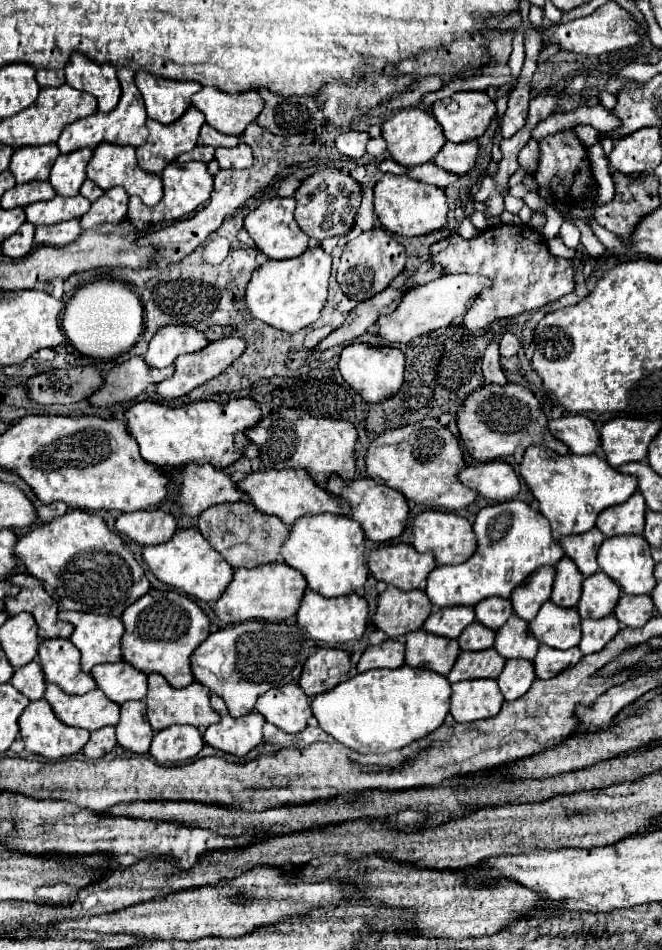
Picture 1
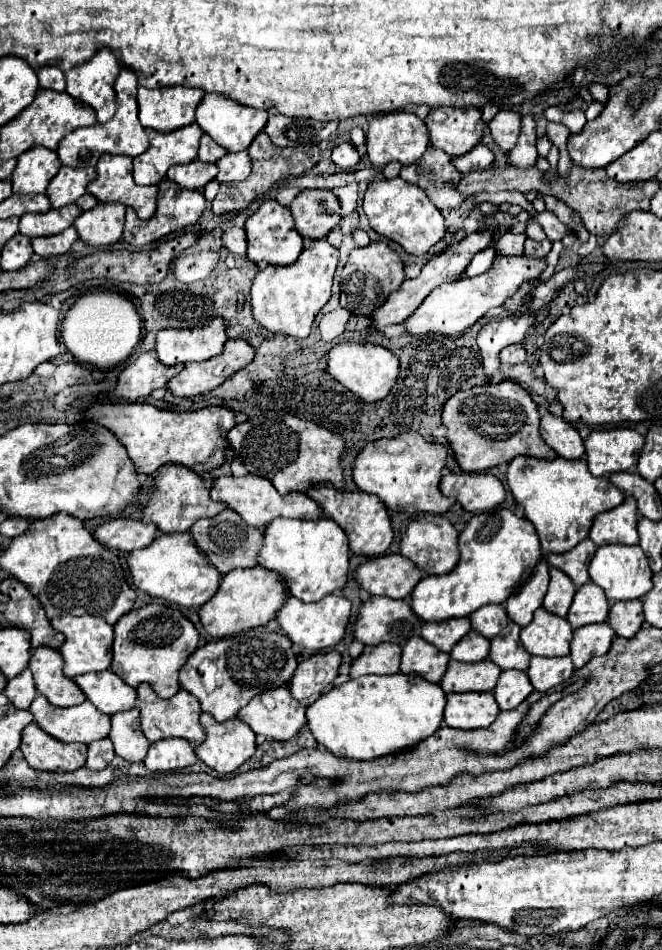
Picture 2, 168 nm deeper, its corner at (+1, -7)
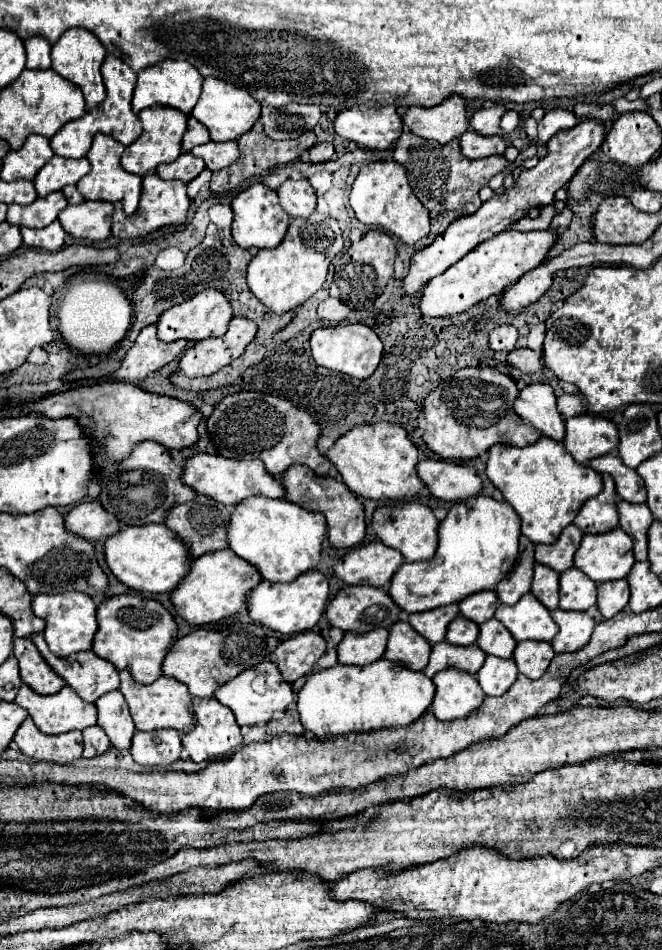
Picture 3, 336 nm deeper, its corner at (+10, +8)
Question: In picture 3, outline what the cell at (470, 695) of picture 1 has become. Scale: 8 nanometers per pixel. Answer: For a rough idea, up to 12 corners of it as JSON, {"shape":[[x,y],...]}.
{"shape":[[448,668],[432,682],[438,720],[466,718],[486,698],[478,680]]}

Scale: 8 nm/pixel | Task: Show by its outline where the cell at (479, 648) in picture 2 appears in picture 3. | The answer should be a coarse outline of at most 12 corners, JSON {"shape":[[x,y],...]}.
{"shape":[[458,616],[448,626],[446,642],[470,646],[478,624]]}

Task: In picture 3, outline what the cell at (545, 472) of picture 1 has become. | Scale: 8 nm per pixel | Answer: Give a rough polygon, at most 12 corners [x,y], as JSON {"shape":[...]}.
{"shape":[[542,436],[490,448],[486,476],[552,544],[602,476]]}

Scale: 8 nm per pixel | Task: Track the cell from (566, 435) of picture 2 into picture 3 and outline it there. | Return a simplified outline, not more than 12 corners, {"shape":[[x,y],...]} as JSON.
{"shape":[[550,384],[526,386],[516,414],[556,442],[566,436]]}

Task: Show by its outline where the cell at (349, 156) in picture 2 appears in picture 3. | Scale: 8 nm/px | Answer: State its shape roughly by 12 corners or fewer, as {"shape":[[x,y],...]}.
{"shape":[[322,142],[310,148],[312,162],[326,162],[334,156],[334,144]]}

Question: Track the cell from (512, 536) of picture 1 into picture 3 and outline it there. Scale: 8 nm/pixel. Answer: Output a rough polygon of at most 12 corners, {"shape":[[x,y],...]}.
{"shape":[[458,502],[390,596],[422,612],[492,590],[518,560],[508,502]]}

